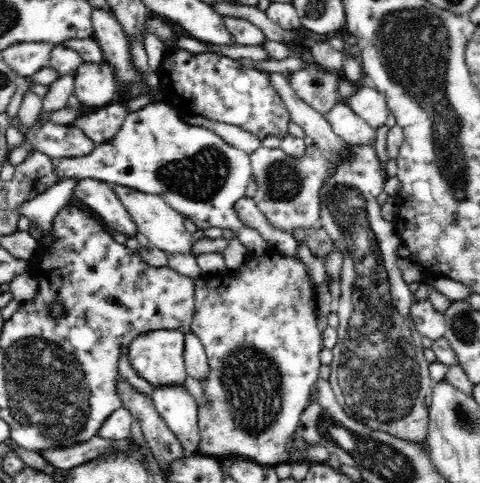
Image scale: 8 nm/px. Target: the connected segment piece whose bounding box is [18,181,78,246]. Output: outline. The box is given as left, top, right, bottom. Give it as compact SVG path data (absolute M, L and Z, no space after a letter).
M65 181L52 184L44 190L43 194L32 198L28 202L22 203L18 207L18 212L24 214L30 221L36 222L42 228L42 238L39 240L41 246L50 244L49 230L52 219L66 204L73 200L74 186L78 181Z

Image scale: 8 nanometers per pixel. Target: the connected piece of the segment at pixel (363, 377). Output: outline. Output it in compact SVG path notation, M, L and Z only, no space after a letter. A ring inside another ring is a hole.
M353 146L354 156L346 162L346 164L339 164L338 172L336 176L332 176L331 180L323 187L321 192L321 203L320 203L320 226L326 230L330 238L336 243L336 250L344 252L344 258L339 281L341 282L341 293L339 296L339 307L337 309L337 315L339 318L339 325L337 326L337 341L334 348L331 348L333 357L331 358L330 374L327 380L331 384L335 399L337 400L340 408L347 414L348 418L354 419L360 424L368 425L372 430L378 430L380 432L388 433L390 436L409 442L410 444L417 444L420 450L424 454L430 455L430 441L428 441L428 420L429 420L429 407L426 406L424 400L426 396L431 394L431 386L433 385L432 377L429 373L430 363L424 355L424 345L422 344L422 334L415 328L414 321L412 321L412 304L414 301L413 292L410 291L408 284L402 277L402 272L398 267L398 247L402 246L401 238L396 232L394 222L387 221L382 216L382 209L380 204L376 202L377 196L383 192L385 182L383 181L382 174L380 173L380 165L376 158L376 151L374 146Z

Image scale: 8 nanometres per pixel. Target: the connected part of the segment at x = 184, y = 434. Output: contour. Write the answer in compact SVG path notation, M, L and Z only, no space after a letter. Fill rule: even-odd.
M180 384L157 386L151 399L159 415L184 445L184 449L196 452L199 443L198 403L186 386Z

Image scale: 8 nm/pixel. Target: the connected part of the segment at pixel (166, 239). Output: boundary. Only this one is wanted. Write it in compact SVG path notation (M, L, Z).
M114 186L113 190L128 209L130 216L136 223L137 230L148 238L151 246L156 246L163 250L168 256L170 254L189 254L194 252L194 244L198 239L194 233L189 232L184 225L184 216L177 210L174 210L168 203L157 195L145 194L134 190L134 188Z

